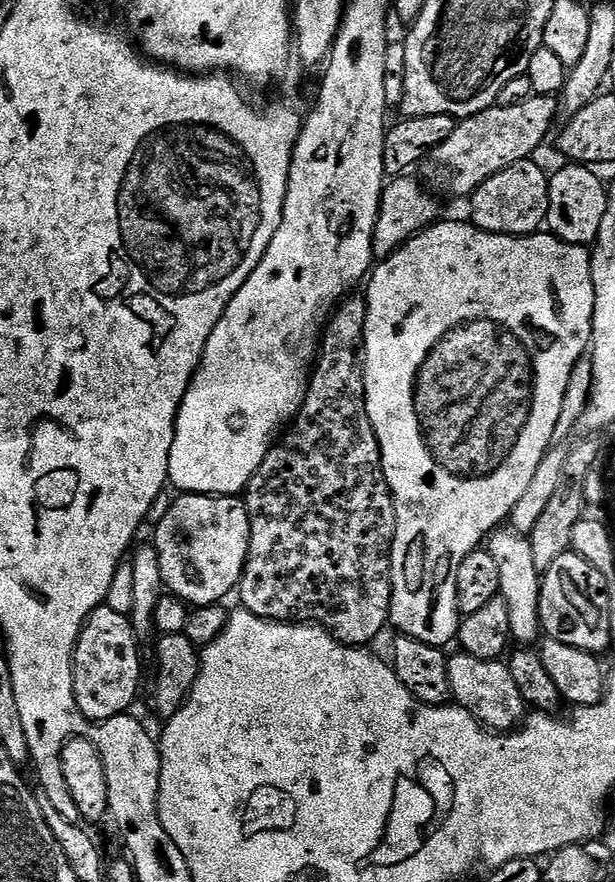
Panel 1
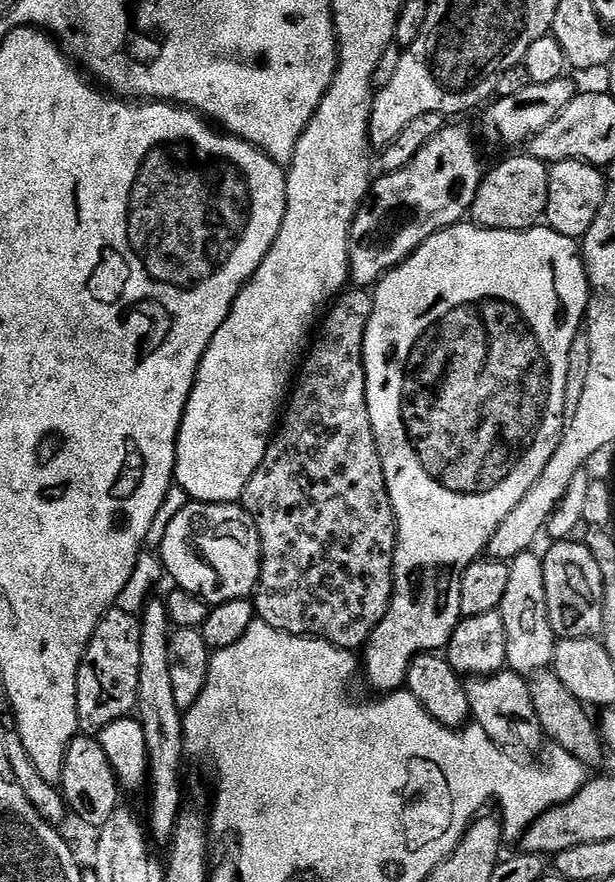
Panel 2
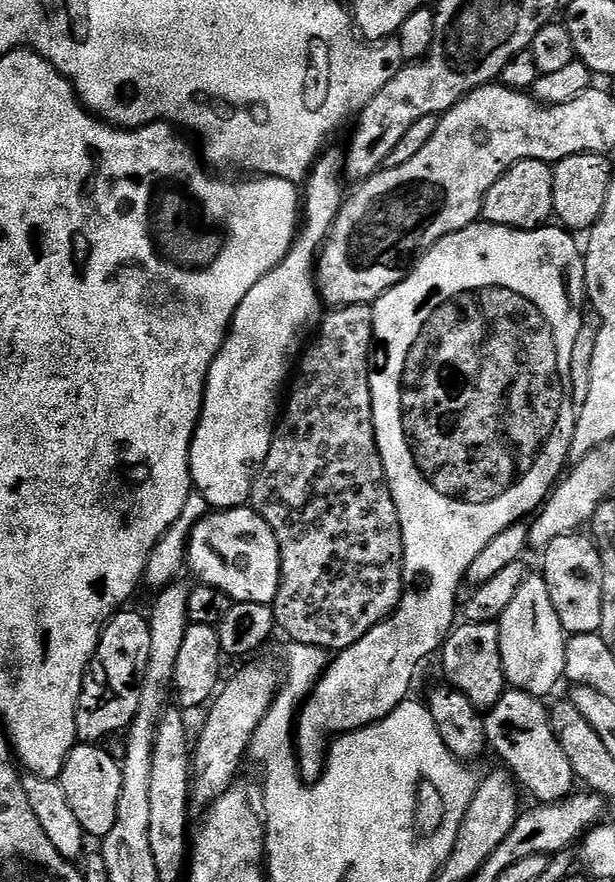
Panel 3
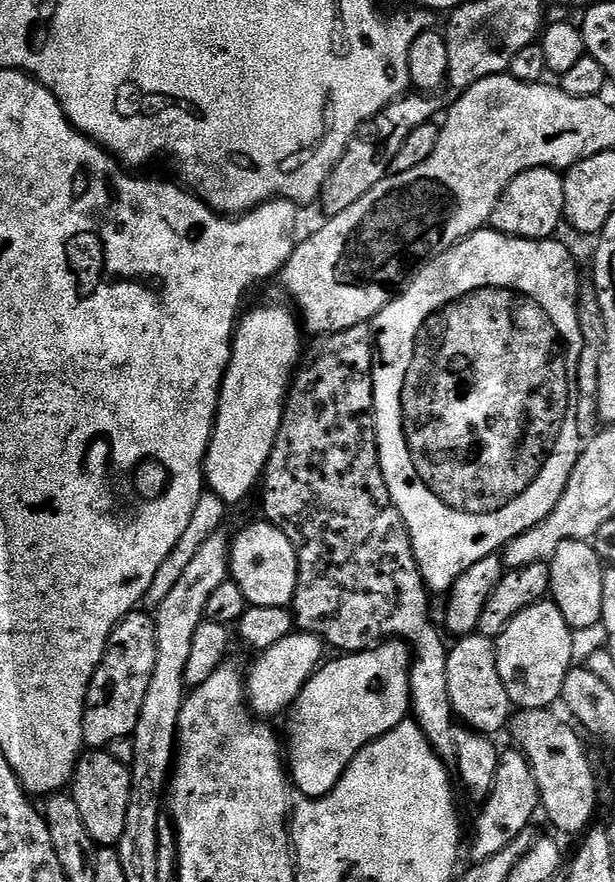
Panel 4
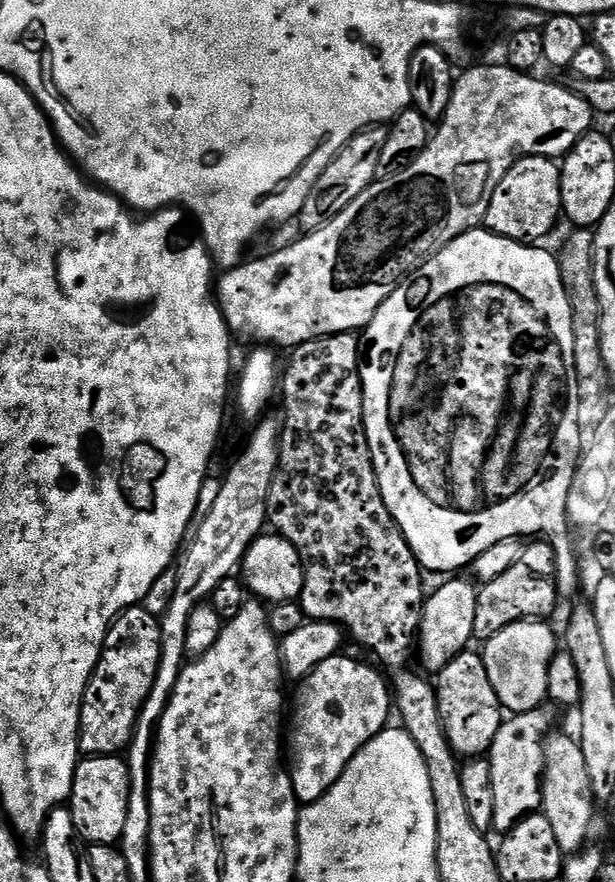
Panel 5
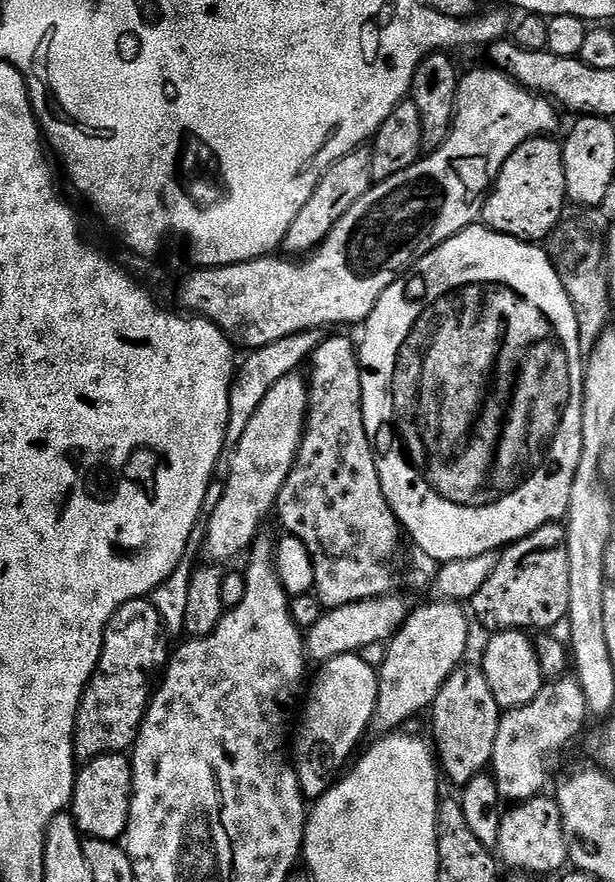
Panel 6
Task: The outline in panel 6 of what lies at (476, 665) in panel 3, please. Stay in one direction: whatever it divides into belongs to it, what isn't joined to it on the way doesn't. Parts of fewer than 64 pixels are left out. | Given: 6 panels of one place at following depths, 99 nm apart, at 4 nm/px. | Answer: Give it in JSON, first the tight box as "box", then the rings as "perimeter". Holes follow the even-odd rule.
{"box":[430,666,502,786],"perimeter":[[[461,666],[453,670],[450,678],[438,690],[438,698],[432,704],[430,717],[432,716],[432,736],[436,739],[434,743],[434,756],[438,761],[441,773],[448,775],[448,780],[457,786],[469,784],[474,777],[481,775],[491,765],[494,754],[494,738],[498,738],[498,726],[502,709],[494,698],[494,690],[490,690],[490,682],[486,682],[483,667],[468,668]]]}

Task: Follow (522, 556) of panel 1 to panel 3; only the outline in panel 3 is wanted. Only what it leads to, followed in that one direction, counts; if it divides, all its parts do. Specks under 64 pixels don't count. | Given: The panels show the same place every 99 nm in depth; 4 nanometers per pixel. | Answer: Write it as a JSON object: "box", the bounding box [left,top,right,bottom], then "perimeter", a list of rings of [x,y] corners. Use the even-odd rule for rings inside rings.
{"box":[498,575,568,698],"perimeter":[[[525,575],[522,586],[518,586],[518,594],[514,594],[514,602],[500,615],[498,627],[505,681],[515,691],[548,698],[556,683],[565,679],[568,640],[562,622],[558,622],[558,610],[554,610],[554,602],[550,602],[550,590],[543,575]]]}

